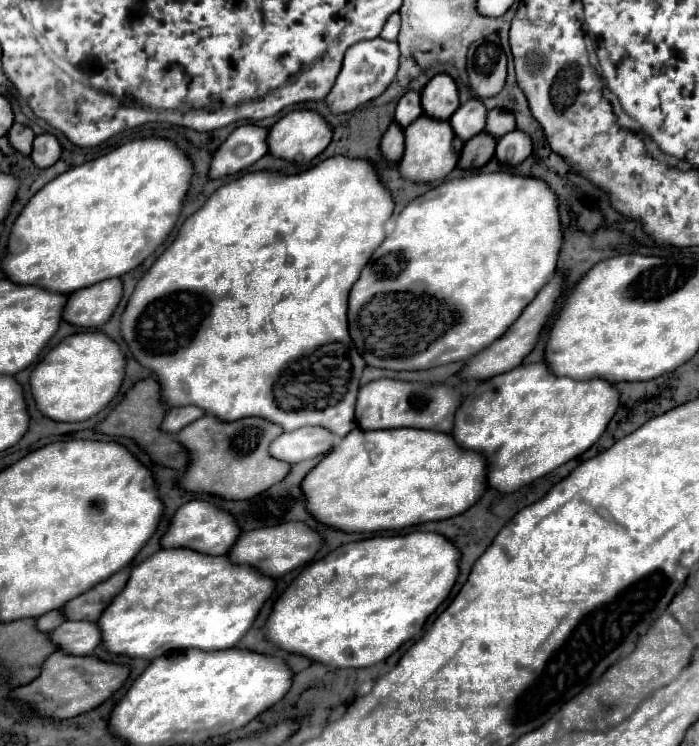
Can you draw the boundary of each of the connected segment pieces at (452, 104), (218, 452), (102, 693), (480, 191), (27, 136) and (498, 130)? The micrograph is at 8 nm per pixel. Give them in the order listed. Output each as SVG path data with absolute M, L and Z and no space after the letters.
M437 74L421 92L423 112L435 118L451 118L459 108L459 90L449 74Z
M205 414L179 432L179 442L193 454L189 470L179 478L181 488L191 492L209 492L231 500L253 498L273 484L281 482L291 464L277 460L269 454L271 442L283 434L283 428L265 418L241 418L235 422L221 422L219 418Z
M57 650L43 664L41 676L27 686L19 686L13 692L13 696L25 702L31 702L35 708L39 708L39 714L43 716L71 718L101 706L127 682L129 672L131 672L129 666L103 662L97 656L71 656Z
M473 172L463 178L447 180L403 208L403 212L395 220L393 232L385 238L385 242L375 250L369 264L363 268L361 278L353 284L349 294L349 332L363 354L367 366L389 368L389 370L423 370L449 362L459 362L475 356L477 352L491 346L497 338L507 332L507 328L521 316L525 306L537 296L537 292L549 282L555 274L557 258L563 246L563 228L559 216L559 198L551 190L551 186L535 176L513 174L513 172Z
M13 124L13 128L9 130L9 140L11 144L23 152L23 154L29 154L31 152L31 146L33 146L33 140L35 140L35 132L29 128L29 126L23 126L23 124Z
M493 108L489 112L485 130L491 132L495 138L501 138L501 136L505 136L507 132L511 132L515 128L517 128L517 122L515 122L515 116L511 112L501 110L501 108Z

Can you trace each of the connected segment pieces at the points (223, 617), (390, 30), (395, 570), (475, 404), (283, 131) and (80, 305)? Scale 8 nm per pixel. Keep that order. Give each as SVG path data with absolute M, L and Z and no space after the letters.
M163 548L133 566L127 588L123 588L123 592L107 606L107 612L103 612L97 624L103 628L103 646L111 654L153 660L175 648L199 648L207 652L227 650L237 646L249 632L275 588L275 578L261 574L249 564L235 564L229 556L209 556L189 548Z
M395 12L395 14L391 14L391 16L387 18L387 22L385 22L385 26L383 26L381 38L385 38L385 40L397 40L397 34L399 34L399 24L401 24L399 14L397 14L397 12Z
M409 532L395 536L373 536L349 542L309 564L277 598L265 636L287 652L303 654L313 662L339 668L373 666L389 658L401 644L415 638L427 618L447 600L459 576L461 552L437 532Z
M547 362L521 364L505 374L497 374L485 380L483 384L477 386L473 394L469 394L463 400L463 408L459 408L459 416L455 416L453 438L457 440L459 446L467 450L479 450L481 454L485 454L489 462L489 476L487 476L489 486L509 494L549 474L557 466L569 462L571 458L591 448L605 432L611 418L615 416L619 408L619 398L621 392L615 388L615 384L603 378L575 380L569 376L553 374Z
M291 110L279 122L275 122L269 130L269 152L277 158L285 158L289 162L305 164L321 154L333 138L331 124L315 110Z
M119 278L103 280L89 288L77 290L67 298L65 320L73 326L97 328L103 326L115 312L123 296L123 282Z

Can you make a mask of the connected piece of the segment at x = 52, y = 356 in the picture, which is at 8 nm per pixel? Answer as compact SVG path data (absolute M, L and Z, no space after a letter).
M79 332L61 340L31 372L31 392L39 412L57 422L81 422L101 412L121 390L127 358L107 334Z

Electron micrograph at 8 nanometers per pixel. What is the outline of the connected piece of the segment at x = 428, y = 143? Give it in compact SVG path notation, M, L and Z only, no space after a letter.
M421 114L415 122L405 128L405 154L401 158L401 174L413 182L435 182L445 178L459 162L463 140L453 132L447 120L435 120L427 114Z

